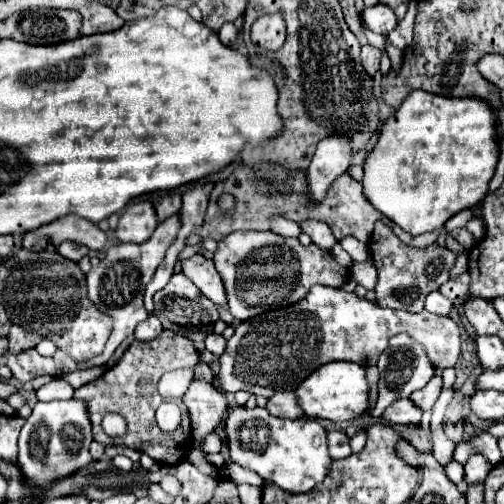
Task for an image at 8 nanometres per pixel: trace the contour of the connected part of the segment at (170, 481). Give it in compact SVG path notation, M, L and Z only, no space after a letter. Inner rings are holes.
M166 475L162 481L160 481L160 487L168 493L168 495L178 495L180 493L180 481L176 479L176 477L172 477L172 475Z

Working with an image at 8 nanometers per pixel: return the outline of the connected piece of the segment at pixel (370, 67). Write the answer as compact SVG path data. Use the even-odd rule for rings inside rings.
M364 45L364 47L362 47L362 53L360 53L360 57L362 57L362 67L364 67L370 75L374 75L374 73L378 71L378 67L380 67L380 55L382 55L382 51L378 51L378 49L372 47L372 45Z

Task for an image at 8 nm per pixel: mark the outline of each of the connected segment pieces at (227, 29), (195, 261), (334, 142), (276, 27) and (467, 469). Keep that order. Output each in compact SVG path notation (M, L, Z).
M234 23L222 25L222 29L218 31L218 35L220 35L220 39L222 39L224 45L232 45L234 39L236 39L236 27L234 27Z
M194 255L186 261L182 261L182 271L186 273L186 277L190 277L190 281L216 305L226 307L226 291L224 291L224 283L214 267L214 263L202 255Z
M330 137L318 143L316 155L306 171L312 203L320 203L326 197L332 181L346 173L350 159L350 143L346 141L346 137Z
M266 15L253 23L251 30L252 42L265 50L277 51L284 45L286 27L282 17Z
M472 455L468 459L468 463L464 465L464 481L466 483L484 481L486 475L490 473L490 469L492 469L492 465L482 455Z

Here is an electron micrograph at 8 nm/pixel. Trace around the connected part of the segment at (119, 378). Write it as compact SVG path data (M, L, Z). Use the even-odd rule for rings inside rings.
M162 331L156 339L152 341L134 341L124 357L112 367L108 369L102 377L98 377L96 381L76 389L74 399L82 399L86 403L88 409L88 417L92 423L92 437L94 441L102 443L102 445L110 445L110 443L118 443L118 445L128 445L136 451L148 453L152 459L156 459L162 465L178 465L180 461L186 461L192 441L190 441L190 419L188 419L188 411L186 407L180 403L182 409L182 421L180 421L180 429L178 431L162 431L156 425L154 413L158 409L158 405L162 403L162 397L158 395L158 381L166 371L172 369L180 369L180 367L196 367L198 377L202 377L202 381L214 381L214 375L210 371L210 367L206 363L200 361L198 351L194 347L194 343L178 333L170 333L170 331ZM108 413L118 413L126 419L126 433L122 437L106 437L104 429L102 429L102 419Z

